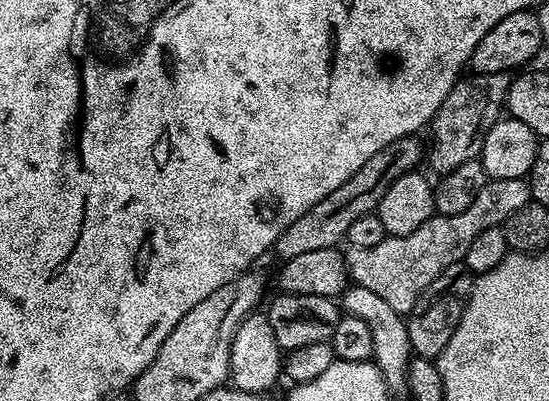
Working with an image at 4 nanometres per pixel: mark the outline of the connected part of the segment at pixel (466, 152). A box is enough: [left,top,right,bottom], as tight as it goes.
[428,72,511,176]

